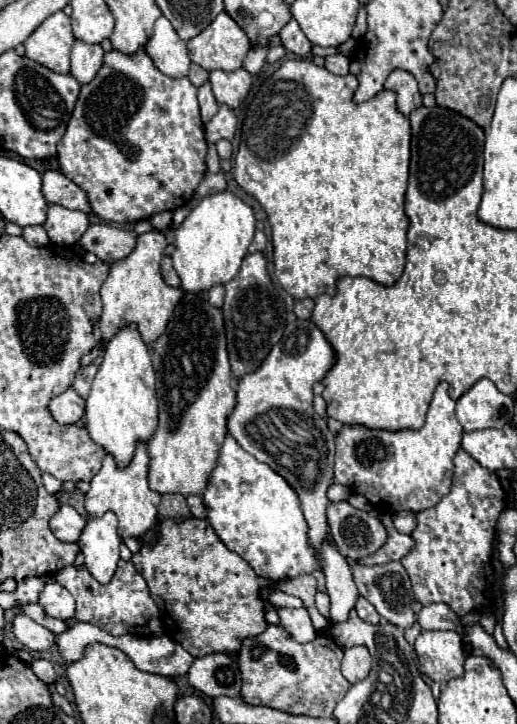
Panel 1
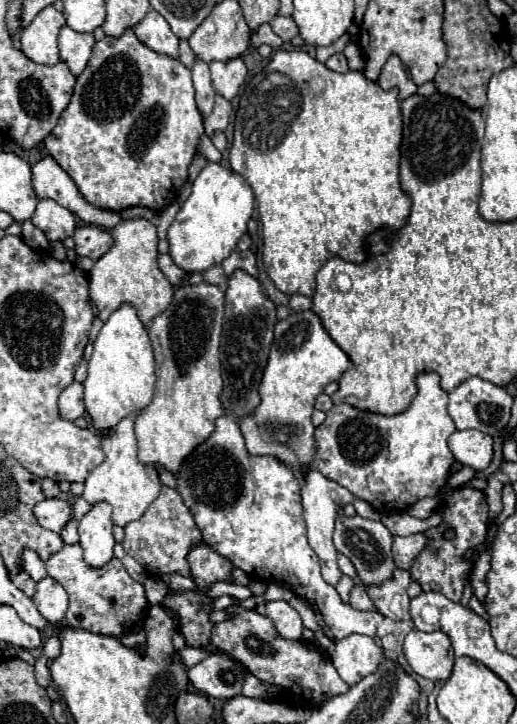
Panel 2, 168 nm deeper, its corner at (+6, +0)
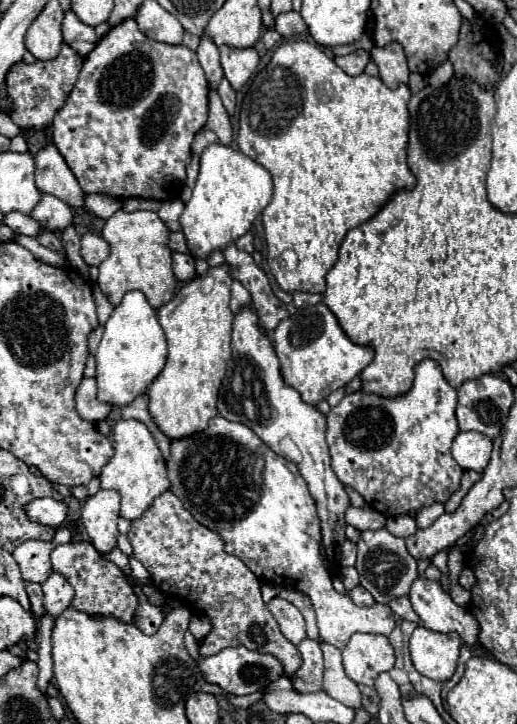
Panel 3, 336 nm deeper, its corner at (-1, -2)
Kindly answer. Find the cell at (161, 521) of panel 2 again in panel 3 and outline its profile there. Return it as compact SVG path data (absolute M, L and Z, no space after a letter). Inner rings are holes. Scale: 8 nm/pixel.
M171 490L161 494L139 520L131 522L131 530L129 530L127 538L133 546L133 556L147 568L147 572L151 574L151 582L165 598L179 598L183 604L191 604L193 610L203 610L203 614L211 618L213 630L199 644L199 652L203 658L213 656L215 652L221 652L227 646L245 646L255 652L275 656L283 664L283 672L289 678L299 670L301 654L299 654L297 646L293 646L291 642L285 640L285 636L279 630L279 624L267 610L267 606L261 598L259 578L239 558L227 554L223 550L221 536L217 532L211 532L203 524L199 524L185 510L183 502Z

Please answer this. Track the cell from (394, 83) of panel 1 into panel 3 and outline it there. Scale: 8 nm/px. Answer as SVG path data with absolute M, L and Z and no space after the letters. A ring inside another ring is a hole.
M391 42L383 48L375 46L371 50L371 56L379 66L379 78L385 86L397 88L399 84L409 84L409 66L401 44Z

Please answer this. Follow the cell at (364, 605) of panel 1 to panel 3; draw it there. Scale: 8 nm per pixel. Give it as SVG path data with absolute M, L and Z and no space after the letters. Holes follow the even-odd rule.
M355 586L355 588L349 592L349 596L353 598L353 602L355 602L357 606L373 606L373 604L375 604L373 596L371 596L363 586Z

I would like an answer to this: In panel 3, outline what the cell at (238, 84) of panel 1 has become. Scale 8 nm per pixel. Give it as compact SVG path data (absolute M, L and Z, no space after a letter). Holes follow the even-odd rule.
M219 48L221 52L221 66L225 72L225 78L231 82L233 90L239 90L255 72L259 64L259 54L255 48L235 50L235 48Z

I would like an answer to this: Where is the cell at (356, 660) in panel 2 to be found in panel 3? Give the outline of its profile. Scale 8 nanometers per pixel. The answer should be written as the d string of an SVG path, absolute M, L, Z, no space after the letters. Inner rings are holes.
M353 634L343 648L345 674L365 686L373 686L381 672L391 670L395 664L395 652L387 636L377 634Z

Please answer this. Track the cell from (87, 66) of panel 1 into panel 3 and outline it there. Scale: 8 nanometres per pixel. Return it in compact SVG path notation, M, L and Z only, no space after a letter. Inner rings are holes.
M71 10L65 14L65 20L63 20L63 38L65 38L65 44L69 44L83 58L95 48L99 40L95 30L83 24Z

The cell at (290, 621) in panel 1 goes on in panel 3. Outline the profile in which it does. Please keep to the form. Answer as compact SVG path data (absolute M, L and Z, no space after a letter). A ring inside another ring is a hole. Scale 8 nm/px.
M273 598L267 604L269 612L273 614L273 618L277 620L283 636L291 642L291 644L299 644L307 634L305 634L305 620L301 616L301 612L287 600L283 598Z

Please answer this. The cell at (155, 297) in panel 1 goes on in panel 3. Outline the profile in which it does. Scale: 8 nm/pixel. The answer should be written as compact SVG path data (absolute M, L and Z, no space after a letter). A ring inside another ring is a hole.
M119 210L107 220L103 228L103 238L109 242L111 252L99 266L97 284L103 296L113 306L117 306L119 300L131 290L141 290L147 302L151 304L151 308L155 310L159 310L163 304L167 304L175 296L177 280L171 270L171 250L167 246L169 230L155 212Z

